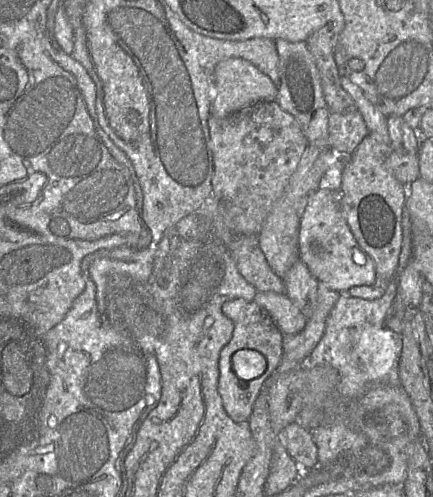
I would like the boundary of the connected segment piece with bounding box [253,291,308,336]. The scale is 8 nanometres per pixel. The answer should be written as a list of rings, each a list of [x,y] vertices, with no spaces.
[[[257,292],[253,301],[270,315],[283,336],[294,335],[307,324],[304,314],[286,294]]]

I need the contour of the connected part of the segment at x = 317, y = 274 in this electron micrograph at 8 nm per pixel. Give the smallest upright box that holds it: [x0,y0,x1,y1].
[298,177,375,293]

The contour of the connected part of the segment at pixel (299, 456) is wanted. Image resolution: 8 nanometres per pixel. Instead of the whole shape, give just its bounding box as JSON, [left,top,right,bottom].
[278,421,317,471]

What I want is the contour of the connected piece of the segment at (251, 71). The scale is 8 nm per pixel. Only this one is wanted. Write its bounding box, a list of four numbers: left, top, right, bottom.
[211,58,278,118]

